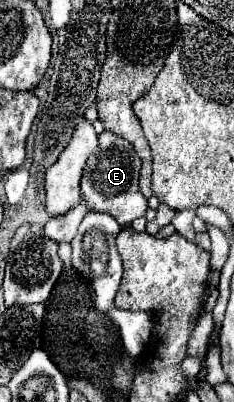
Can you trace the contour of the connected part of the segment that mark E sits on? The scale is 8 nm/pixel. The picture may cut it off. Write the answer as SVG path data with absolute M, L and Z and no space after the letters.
M104 130L98 136L98 150L88 158L86 170L82 172L80 192L88 210L106 210L116 218L118 224L128 226L132 220L140 218L148 210L148 200L138 190L140 158L134 148L120 136Z

